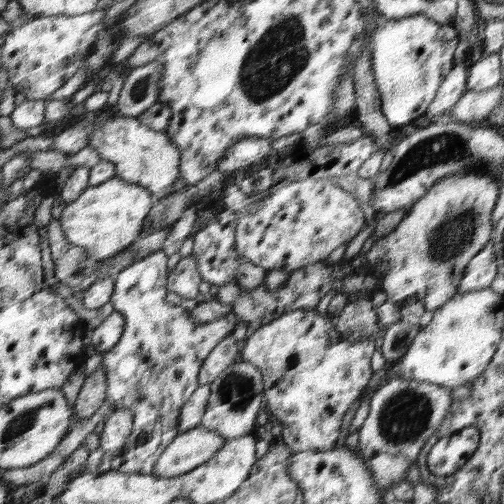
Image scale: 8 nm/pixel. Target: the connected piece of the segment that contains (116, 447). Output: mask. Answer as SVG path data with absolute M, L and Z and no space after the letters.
M118 409L106 421L101 434L101 447L115 455L123 453L134 432L135 414L130 409Z

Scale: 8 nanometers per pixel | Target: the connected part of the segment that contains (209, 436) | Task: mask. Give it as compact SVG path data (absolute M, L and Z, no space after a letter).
M204 425L182 433L160 457L154 475L176 478L191 473L212 461L227 441L220 431L211 431Z

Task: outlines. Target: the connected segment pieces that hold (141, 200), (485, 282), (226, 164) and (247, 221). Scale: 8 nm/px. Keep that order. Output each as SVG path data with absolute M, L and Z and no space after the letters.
M115 177L101 186L86 190L74 204L67 206L61 217L61 226L67 240L77 247L77 251L87 251L94 262L101 262L114 258L141 238L148 216L158 203L154 192L147 187Z
M488 246L472 266L468 266L468 274L464 274L464 282L460 282L460 294L469 290L482 290L488 288L498 274L498 254L494 246Z
M260 137L243 138L225 152L218 164L218 172L241 173L248 166L269 157L271 139Z
M312 176L296 181L282 180L260 194L262 201L255 214L236 215L236 254L267 271L285 270L291 273L308 264L315 265L320 260L326 260L330 252L346 240L352 240L364 226L364 212L358 202L352 198L350 191L336 187L332 178L317 179Z

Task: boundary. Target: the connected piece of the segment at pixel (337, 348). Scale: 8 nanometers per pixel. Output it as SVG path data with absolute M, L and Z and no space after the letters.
M323 308L314 309L312 311L306 309L296 310L292 313L285 313L282 317L276 318L276 321L268 323L268 325L260 326L252 333L250 338L246 339L246 345L241 349L242 360L252 363L254 366L258 366L264 375L265 396L268 399L268 413L275 422L280 422L283 425L280 438L286 443L286 446L290 448L291 452L306 452L306 450L312 451L328 451L334 442L341 438L340 426L342 426L342 416L350 410L350 406L354 404L356 398L360 398L360 394L365 392L364 388L368 386L370 378L372 378L372 368L370 368L370 356L374 352L374 338L358 340L343 340L342 335L337 333L335 326L332 324L332 318L330 314L326 313Z

